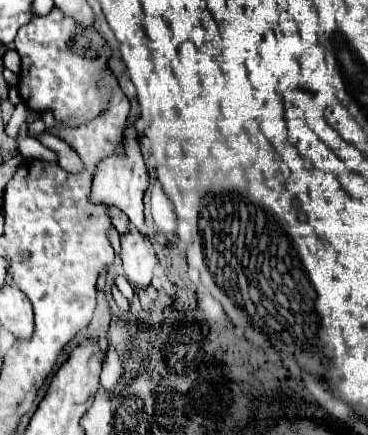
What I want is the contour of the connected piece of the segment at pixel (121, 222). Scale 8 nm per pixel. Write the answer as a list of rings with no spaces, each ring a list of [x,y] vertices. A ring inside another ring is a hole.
[[[107,205],[107,215],[111,217],[111,225],[113,225],[119,233],[125,233],[125,229],[127,229],[127,225],[129,225],[127,215],[125,215],[121,209],[113,207],[113,205]]]

